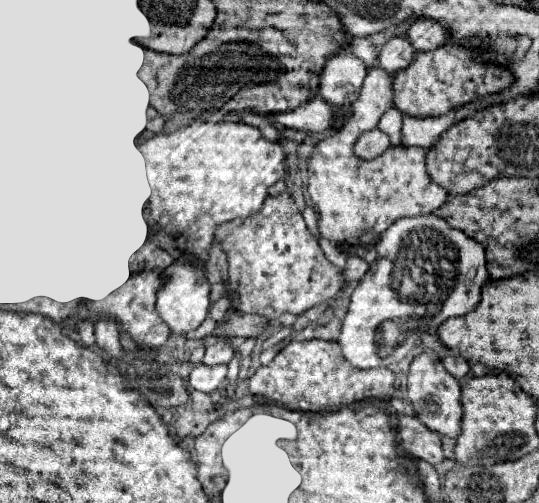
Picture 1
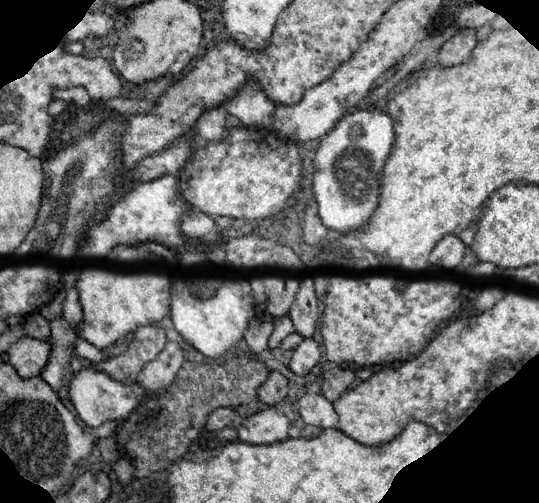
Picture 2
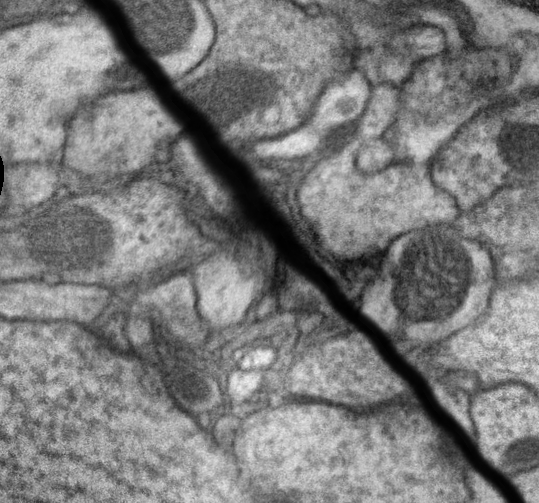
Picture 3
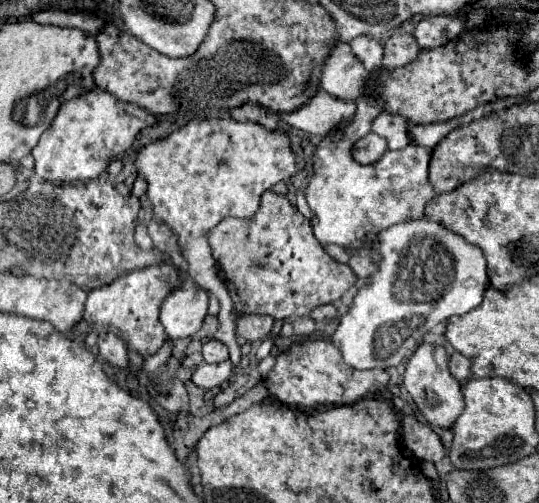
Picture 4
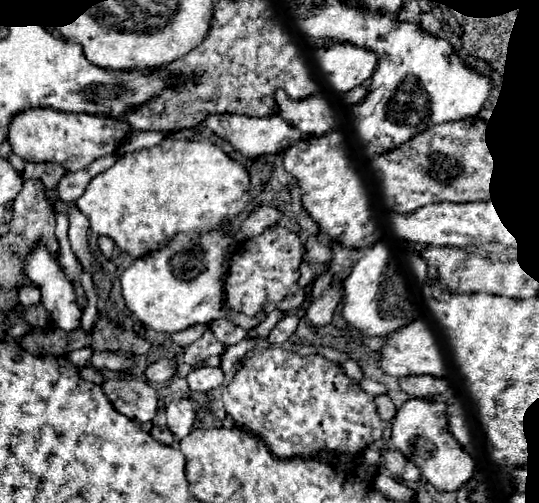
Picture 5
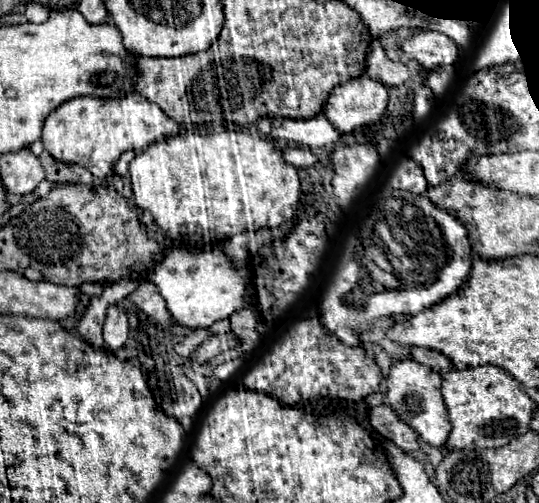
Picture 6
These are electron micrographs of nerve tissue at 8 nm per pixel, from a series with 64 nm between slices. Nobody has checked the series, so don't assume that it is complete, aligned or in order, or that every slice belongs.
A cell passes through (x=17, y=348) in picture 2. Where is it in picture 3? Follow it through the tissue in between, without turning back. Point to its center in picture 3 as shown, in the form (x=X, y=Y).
(x=27, y=186)

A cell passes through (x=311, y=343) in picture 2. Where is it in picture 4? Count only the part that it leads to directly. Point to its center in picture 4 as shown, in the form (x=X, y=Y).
(x=214, y=352)

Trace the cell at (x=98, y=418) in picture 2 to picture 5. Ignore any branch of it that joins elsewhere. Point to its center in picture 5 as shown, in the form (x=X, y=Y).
(x=58, y=295)

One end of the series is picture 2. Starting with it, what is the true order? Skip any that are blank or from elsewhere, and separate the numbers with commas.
2, 5, 6, 3, 1, 4

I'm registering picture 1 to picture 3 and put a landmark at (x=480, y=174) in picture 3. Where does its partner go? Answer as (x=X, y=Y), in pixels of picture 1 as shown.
(x=472, y=166)

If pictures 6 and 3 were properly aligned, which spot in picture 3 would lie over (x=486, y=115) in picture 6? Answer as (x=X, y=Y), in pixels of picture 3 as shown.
(x=521, y=137)

